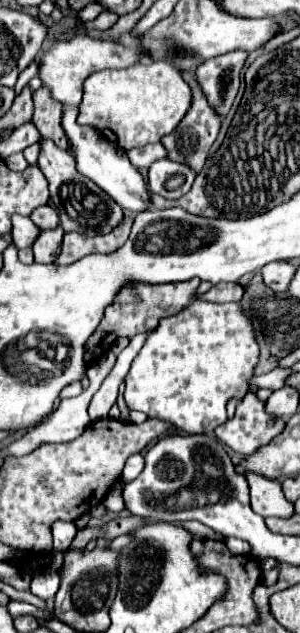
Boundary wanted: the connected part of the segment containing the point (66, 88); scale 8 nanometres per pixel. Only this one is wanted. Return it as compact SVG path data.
M79 34L71 40L65 42L49 42L47 48L43 50L39 58L39 70L37 76L41 78L43 86L51 90L51 96L61 102L63 106L79 106L81 104L81 94L83 94L83 82L87 76L93 72L105 70L105 68L127 68L131 64L137 64L145 58L147 54L141 52L139 46L123 46L121 42L113 40L97 40L87 34Z

